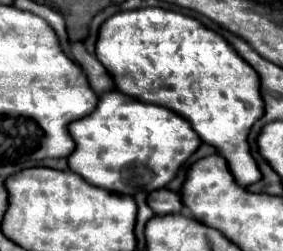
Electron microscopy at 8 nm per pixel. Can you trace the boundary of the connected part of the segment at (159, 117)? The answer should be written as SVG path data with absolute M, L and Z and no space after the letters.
M119 91L99 93L95 111L73 121L69 133L75 141L75 151L67 157L69 169L95 187L127 195L155 191L167 185L179 165L201 145L201 139L183 117L159 105L125 97Z

